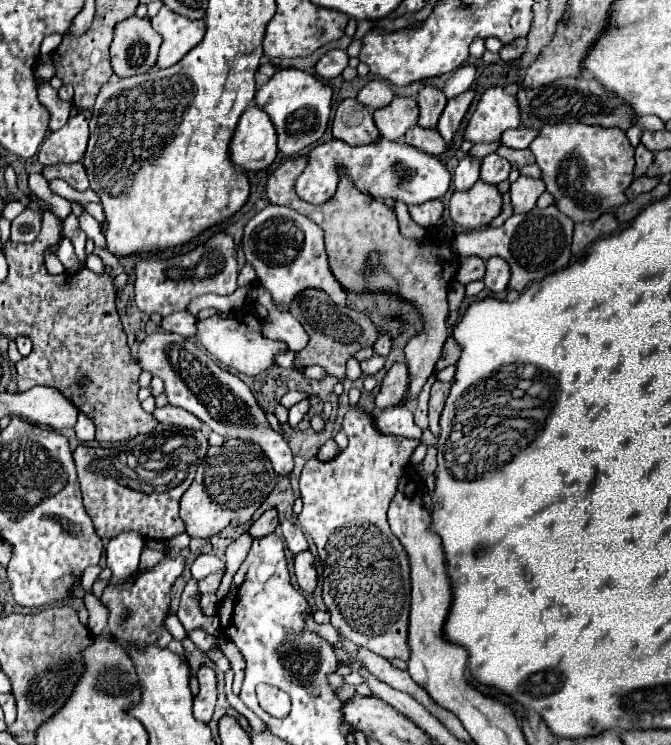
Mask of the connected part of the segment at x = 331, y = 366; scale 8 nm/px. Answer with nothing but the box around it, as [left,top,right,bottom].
[290,290,378,378]

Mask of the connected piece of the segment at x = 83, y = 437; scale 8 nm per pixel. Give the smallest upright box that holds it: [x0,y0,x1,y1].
[74,413,95,442]

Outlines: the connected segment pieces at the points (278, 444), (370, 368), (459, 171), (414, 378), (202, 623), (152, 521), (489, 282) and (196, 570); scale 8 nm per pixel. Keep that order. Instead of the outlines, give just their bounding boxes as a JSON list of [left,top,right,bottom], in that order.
[[136,332,294,476],[362,354,384,376],[454,156,480,190],[268,158,458,404],[178,582,220,636],[74,424,208,540],[484,256,510,292],[192,554,226,580]]

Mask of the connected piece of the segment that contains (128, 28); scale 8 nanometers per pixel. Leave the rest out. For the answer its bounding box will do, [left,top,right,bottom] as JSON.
[110,16,162,78]

